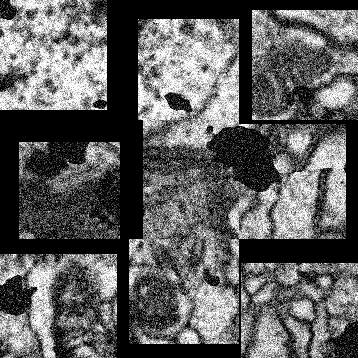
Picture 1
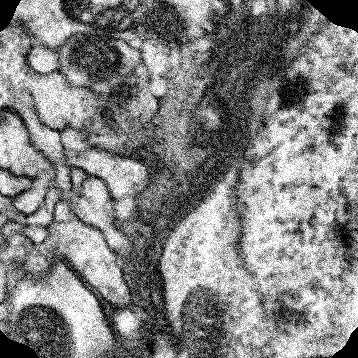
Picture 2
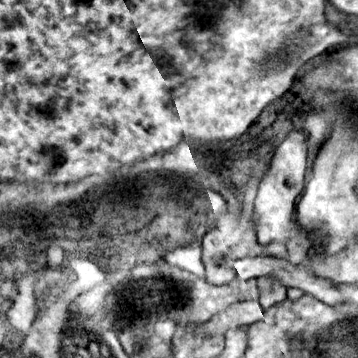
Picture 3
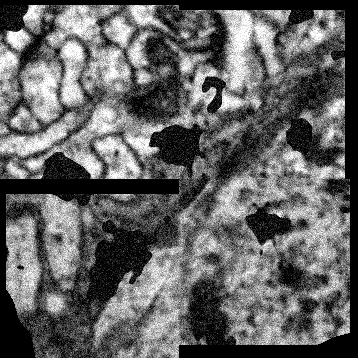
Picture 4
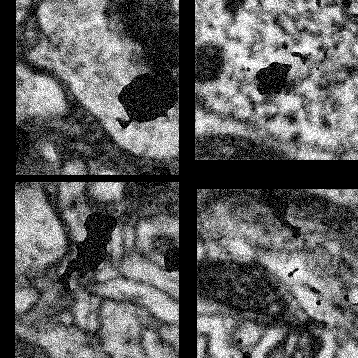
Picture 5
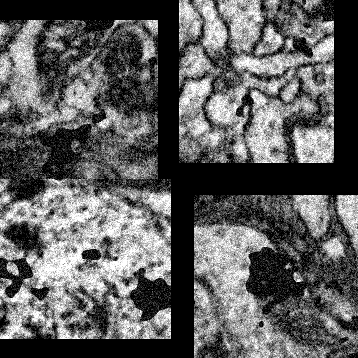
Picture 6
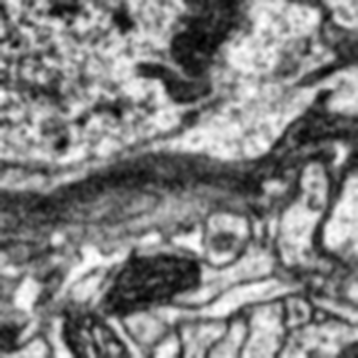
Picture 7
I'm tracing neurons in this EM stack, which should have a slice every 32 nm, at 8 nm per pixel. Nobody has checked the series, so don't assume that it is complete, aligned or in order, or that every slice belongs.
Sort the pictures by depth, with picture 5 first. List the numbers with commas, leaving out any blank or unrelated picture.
5, 7, 3, 4, 6, 2, 1

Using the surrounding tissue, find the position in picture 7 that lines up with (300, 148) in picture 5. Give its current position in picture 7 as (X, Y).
(87, 169)

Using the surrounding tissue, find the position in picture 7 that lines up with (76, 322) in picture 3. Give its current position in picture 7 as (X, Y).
(79, 304)

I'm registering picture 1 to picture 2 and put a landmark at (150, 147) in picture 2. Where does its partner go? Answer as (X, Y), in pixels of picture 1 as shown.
(208, 219)

